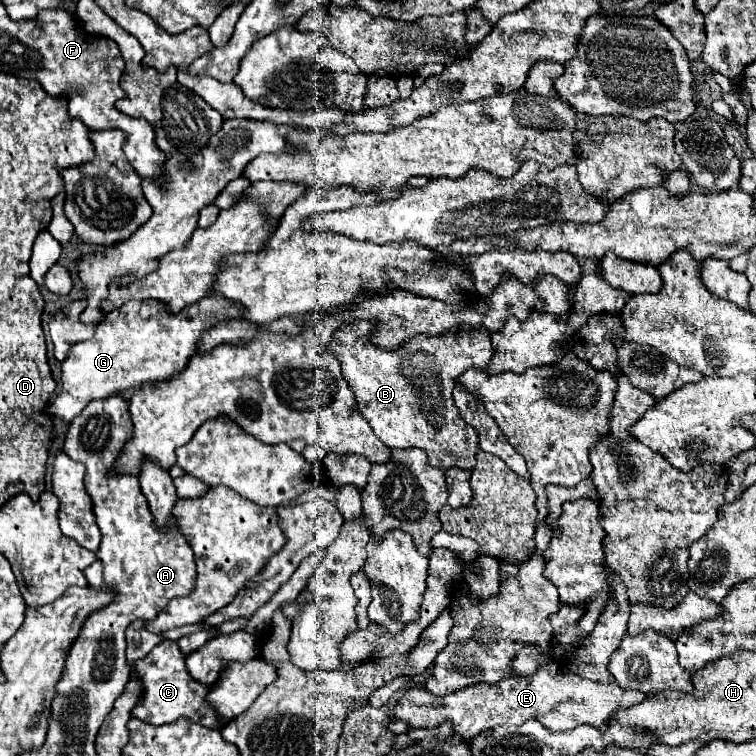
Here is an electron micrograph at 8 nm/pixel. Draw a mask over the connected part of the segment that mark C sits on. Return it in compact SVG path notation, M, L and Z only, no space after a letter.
M164 640L160 642L144 660L138 660L132 670L140 674L146 694L142 704L138 704L134 708L134 716L150 722L150 724L170 724L174 720L178 720L180 716L186 716L202 726L208 728L222 728L224 726L224 718L206 702L208 692L212 690L212 686L206 686L202 682L194 682L194 678L190 678L190 672L186 670L186 656L180 650L178 642L174 640Z

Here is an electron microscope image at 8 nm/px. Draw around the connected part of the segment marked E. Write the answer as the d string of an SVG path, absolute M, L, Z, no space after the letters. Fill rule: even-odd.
M550 662L550 666L542 666L542 670L536 670L532 676L504 678L498 684L474 684L474 686L466 686L462 690L456 690L454 694L448 694L444 698L438 698L424 688L410 688L400 698L400 704L394 708L394 714L396 714L396 718L402 718L404 722L408 722L414 728L434 728L434 726L440 726L442 722L450 722L458 736L470 740L470 738L478 736L482 730L490 730L500 724L522 726L528 720L538 720L538 722L542 722L542 726L546 726L552 732L564 732L564 730L568 732L580 724L588 724L598 730L606 730L606 726L610 726L610 718L614 712L618 712L620 708L630 708L638 702L644 702L646 698L648 698L646 694L634 692L634 690L622 690L618 684L600 684L600 682L592 682L592 680L582 680L580 676L572 674L572 670L566 664Z

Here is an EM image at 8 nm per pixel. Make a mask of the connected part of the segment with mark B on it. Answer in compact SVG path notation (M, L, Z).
M368 322L344 326L336 330L332 338L332 352L338 358L342 366L342 376L352 388L358 408L362 416L370 422L374 434L388 446L388 448L420 448L428 454L428 462L434 468L448 470L448 468L462 468L462 470L472 470L476 466L476 454L478 454L478 432L468 426L460 414L458 408L454 406L452 400L452 388L456 384L456 378L468 370L484 370L486 362L490 360L492 346L490 346L490 334L482 330L482 326L462 326L458 334L444 334L438 338L430 336L418 336L412 338L410 342L404 342L398 350L386 352L380 350L378 346L370 344L366 340L366 332L370 330Z

